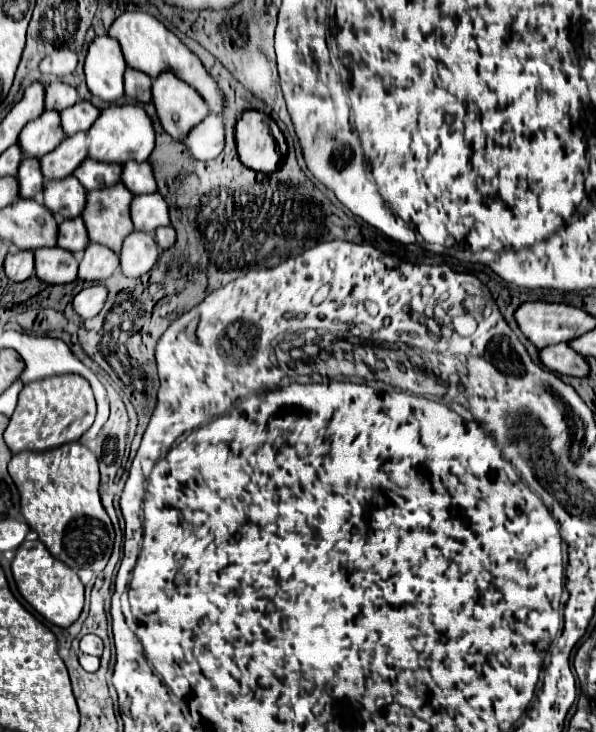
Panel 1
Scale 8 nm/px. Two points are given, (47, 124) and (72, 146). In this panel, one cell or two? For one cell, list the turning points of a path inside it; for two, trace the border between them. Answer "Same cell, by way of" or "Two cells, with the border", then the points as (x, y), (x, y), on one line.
Two cells, with the border (40, 159), (42, 159), (46, 154), (52, 153), (52, 150), (55, 150), (56, 146), (59, 146), (60, 142), (63, 142), (65, 136)

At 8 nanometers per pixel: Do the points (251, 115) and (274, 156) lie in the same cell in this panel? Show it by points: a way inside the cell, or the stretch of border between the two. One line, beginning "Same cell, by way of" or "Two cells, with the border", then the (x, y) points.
Same cell, by way of (262, 137)

